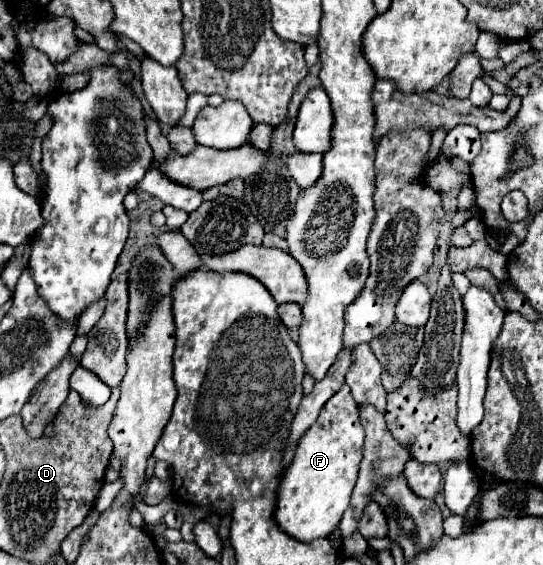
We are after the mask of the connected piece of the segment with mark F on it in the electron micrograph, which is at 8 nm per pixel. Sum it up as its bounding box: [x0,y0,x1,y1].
[273,385,363,543]

